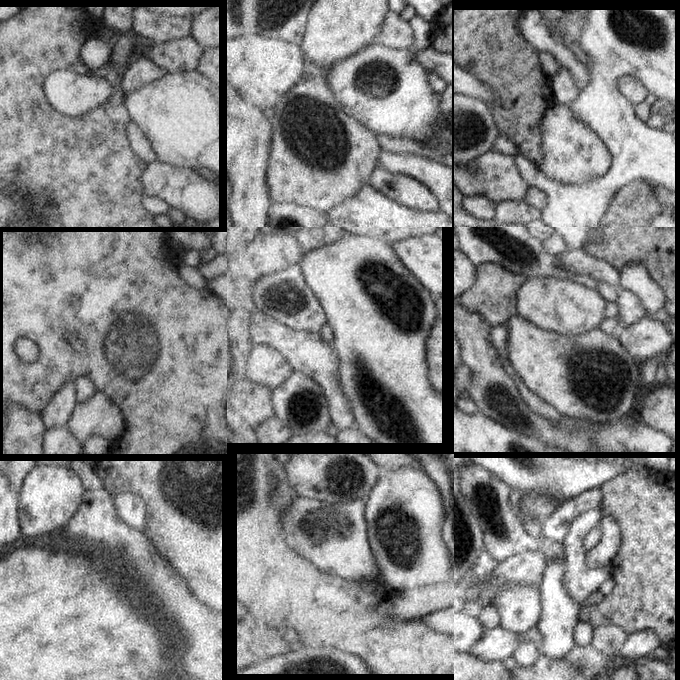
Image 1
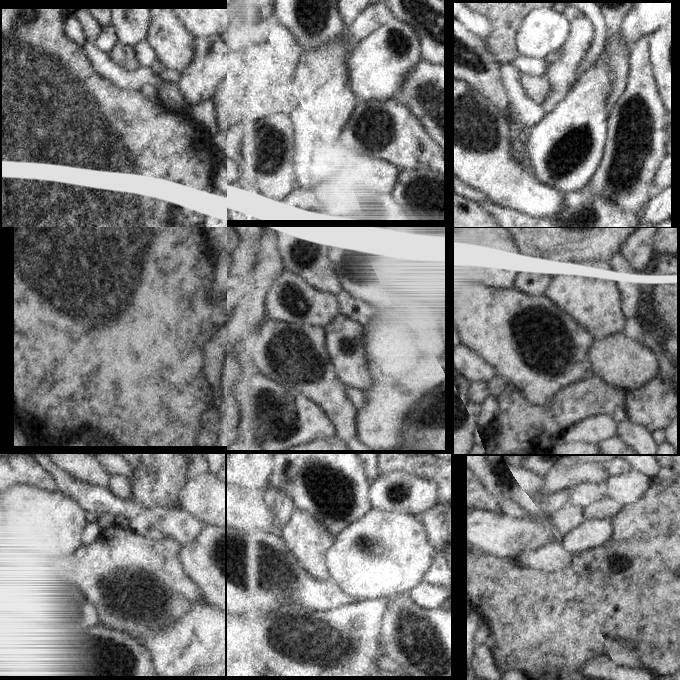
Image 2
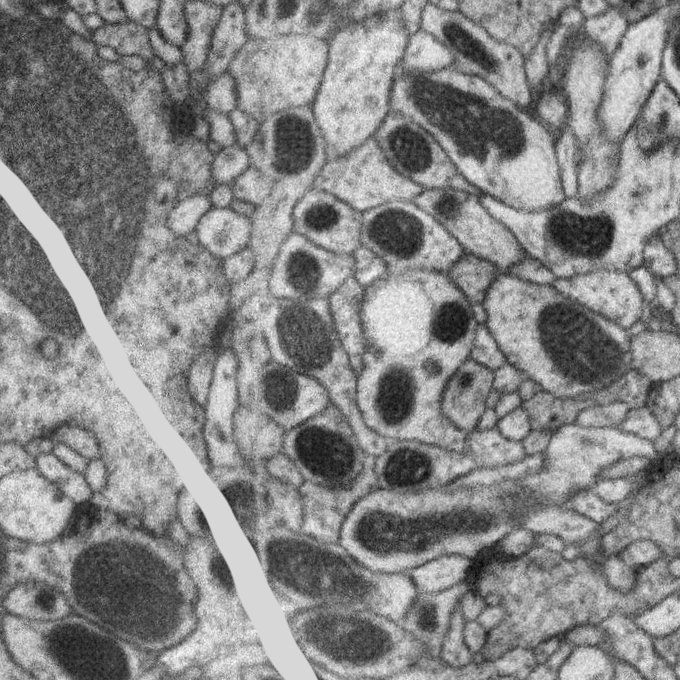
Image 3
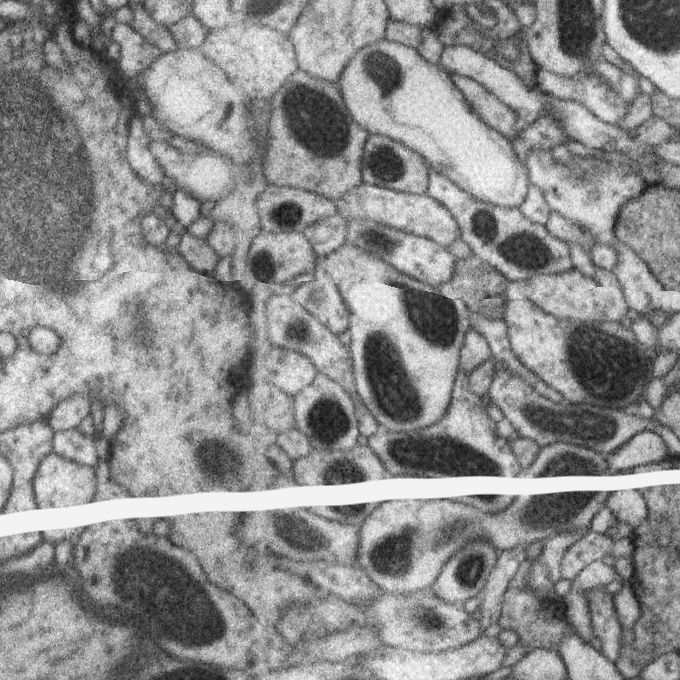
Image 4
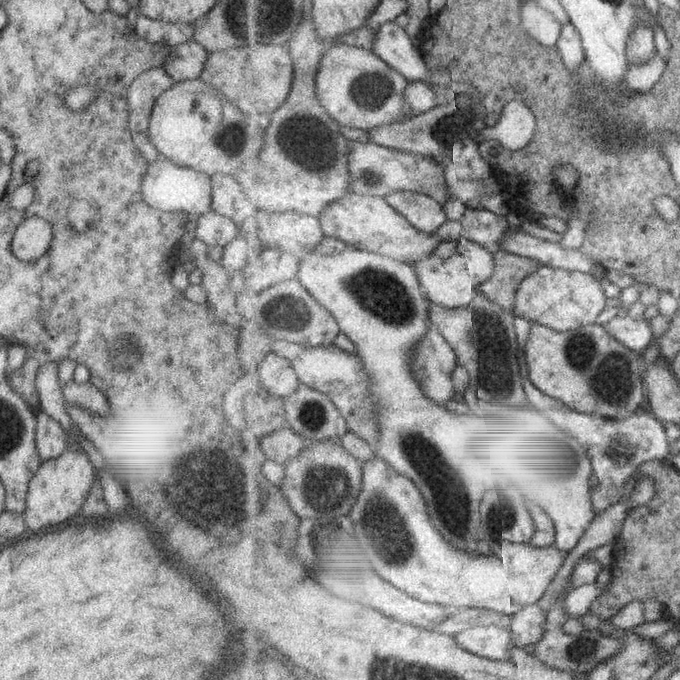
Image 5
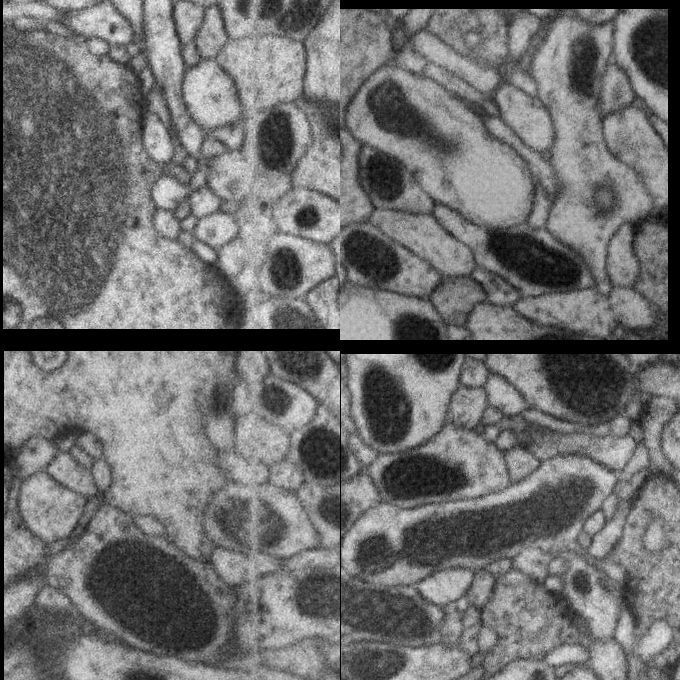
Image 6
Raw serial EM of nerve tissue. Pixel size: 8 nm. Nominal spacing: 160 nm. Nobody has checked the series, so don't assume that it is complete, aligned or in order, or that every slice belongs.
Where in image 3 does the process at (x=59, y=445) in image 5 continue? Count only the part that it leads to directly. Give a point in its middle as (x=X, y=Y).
(x=72, y=484)

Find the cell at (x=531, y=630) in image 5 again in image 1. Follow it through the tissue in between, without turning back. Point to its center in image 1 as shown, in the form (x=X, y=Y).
(x=498, y=644)

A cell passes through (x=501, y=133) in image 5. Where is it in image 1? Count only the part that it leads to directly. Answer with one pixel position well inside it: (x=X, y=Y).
(x=638, y=36)

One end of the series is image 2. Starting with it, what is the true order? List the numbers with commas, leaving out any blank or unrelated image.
2, 3, 6, 4, 1, 5

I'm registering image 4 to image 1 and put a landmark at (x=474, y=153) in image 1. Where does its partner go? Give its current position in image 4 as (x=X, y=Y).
(x=469, y=134)

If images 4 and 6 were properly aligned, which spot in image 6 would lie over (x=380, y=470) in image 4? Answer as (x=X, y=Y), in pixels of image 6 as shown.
(x=372, y=493)

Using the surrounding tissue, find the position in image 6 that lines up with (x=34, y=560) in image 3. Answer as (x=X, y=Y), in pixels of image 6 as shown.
(x=50, y=562)

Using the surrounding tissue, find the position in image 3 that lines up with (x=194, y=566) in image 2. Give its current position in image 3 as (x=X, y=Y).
(x=180, y=559)

